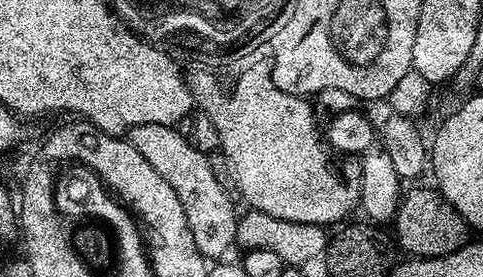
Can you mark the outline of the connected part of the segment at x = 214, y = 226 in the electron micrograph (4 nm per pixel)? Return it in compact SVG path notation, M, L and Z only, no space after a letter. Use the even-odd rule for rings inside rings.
M145 122L130 128L125 133L125 138L149 162L149 165L153 166L153 170L157 170L157 174L161 174L161 178L165 178L165 182L169 182L169 186L173 186L177 198L181 198L181 210L185 210L185 222L189 222L189 234L193 234L193 242L197 246L197 250L204 258L212 258L211 256L219 256L215 258L226 257L223 255L230 248L233 248L235 241L237 211L235 212L235 204L231 201L232 193L223 188L221 182L217 182L217 174L213 174L213 166L208 153L189 146L189 142L185 142L185 138L181 138L178 127L169 124Z

